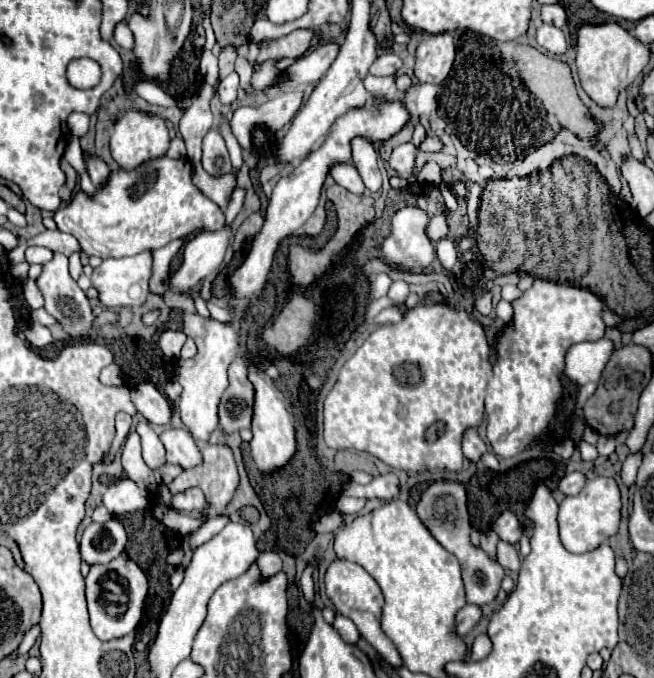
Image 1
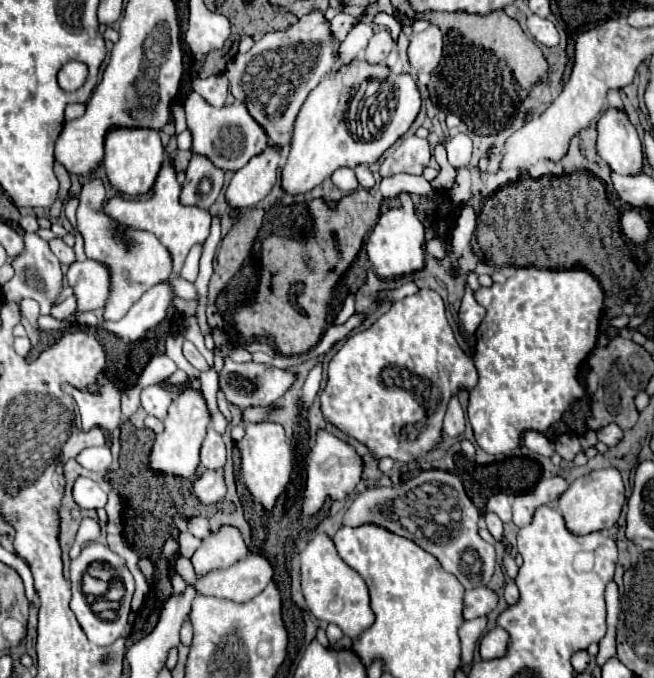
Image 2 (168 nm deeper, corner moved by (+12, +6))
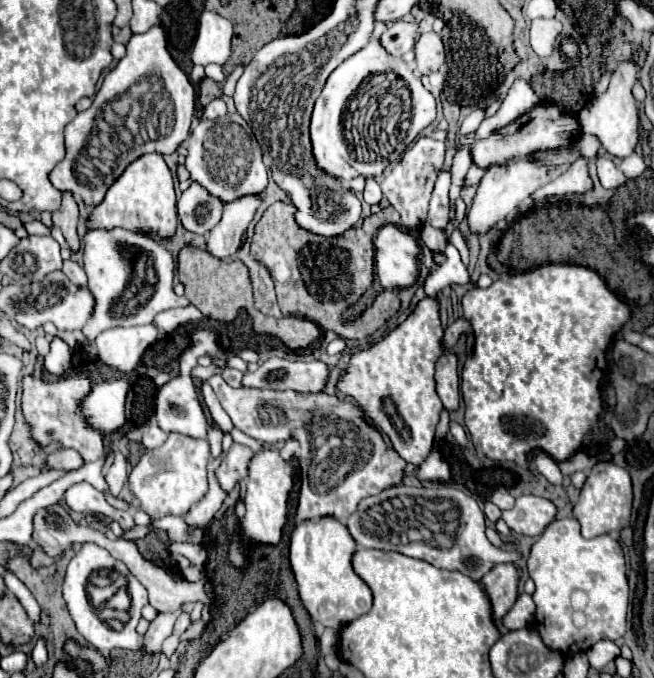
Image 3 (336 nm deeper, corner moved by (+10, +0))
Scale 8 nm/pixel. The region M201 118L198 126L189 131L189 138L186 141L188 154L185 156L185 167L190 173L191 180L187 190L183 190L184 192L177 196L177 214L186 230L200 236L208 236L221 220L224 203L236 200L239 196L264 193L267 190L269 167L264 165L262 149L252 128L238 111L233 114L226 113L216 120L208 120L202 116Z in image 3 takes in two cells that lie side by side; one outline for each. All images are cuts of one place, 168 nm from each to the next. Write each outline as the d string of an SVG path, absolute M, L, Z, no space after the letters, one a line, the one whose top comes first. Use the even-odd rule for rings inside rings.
M237 112L226 113L216 120L203 118L189 131L186 141L188 154L185 167L191 181L198 182L223 203L246 194L264 193L268 186L268 169L263 162L262 149L252 128Z
M189 182L187 190L183 190L180 195L177 196L177 214L179 221L182 222L182 226L194 234L200 234L200 236L208 236L212 228L218 224L222 217L223 201L220 198L213 196L198 182Z

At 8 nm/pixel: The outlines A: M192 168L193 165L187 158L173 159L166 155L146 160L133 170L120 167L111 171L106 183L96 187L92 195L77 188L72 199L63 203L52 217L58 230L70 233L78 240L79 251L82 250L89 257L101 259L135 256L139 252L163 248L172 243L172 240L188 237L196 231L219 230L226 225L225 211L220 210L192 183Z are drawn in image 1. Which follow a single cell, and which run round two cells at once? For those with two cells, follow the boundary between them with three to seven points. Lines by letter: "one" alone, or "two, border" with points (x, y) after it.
A: one

